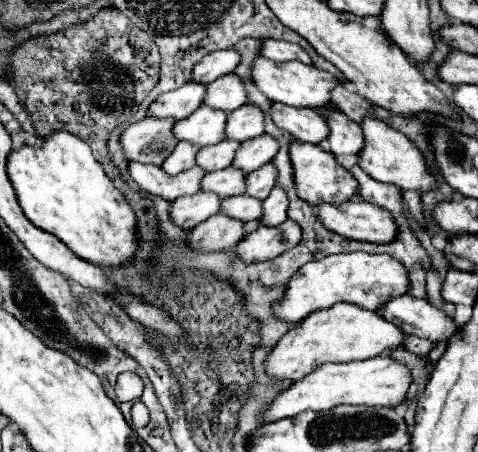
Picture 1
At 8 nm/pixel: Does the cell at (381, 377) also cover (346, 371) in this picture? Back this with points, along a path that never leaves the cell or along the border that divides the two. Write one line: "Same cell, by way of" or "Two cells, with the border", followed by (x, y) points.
Same cell, by way of (364, 375)

